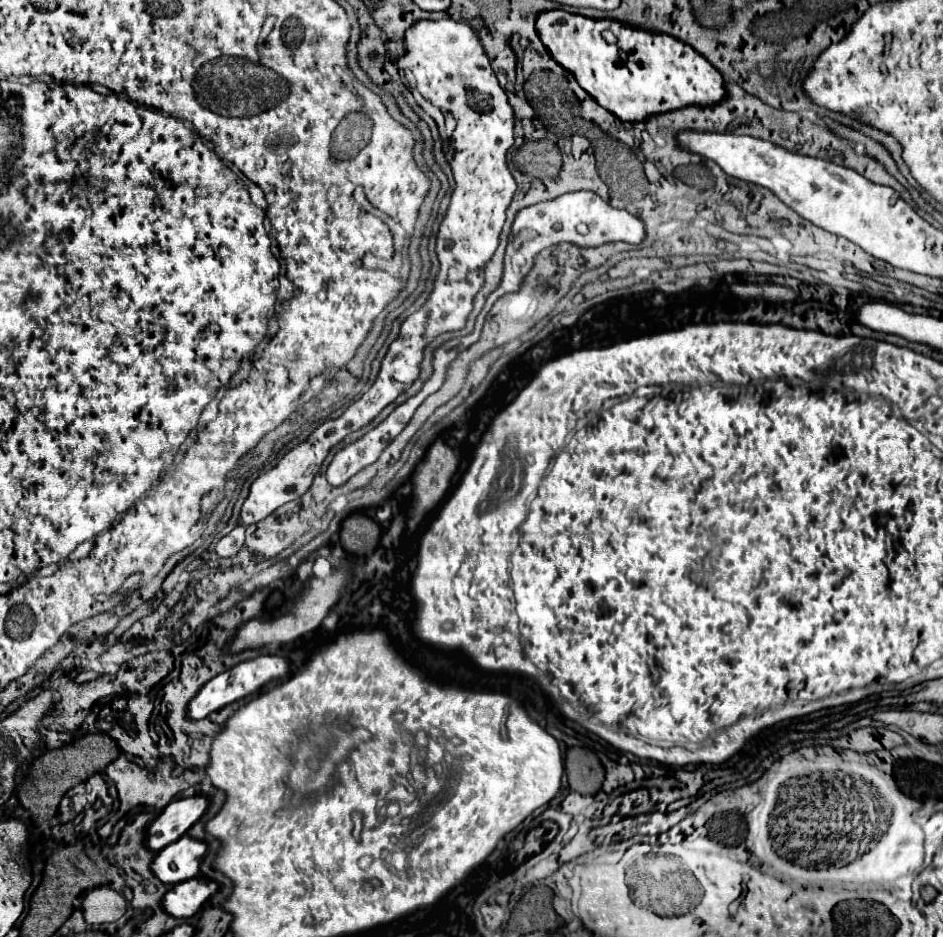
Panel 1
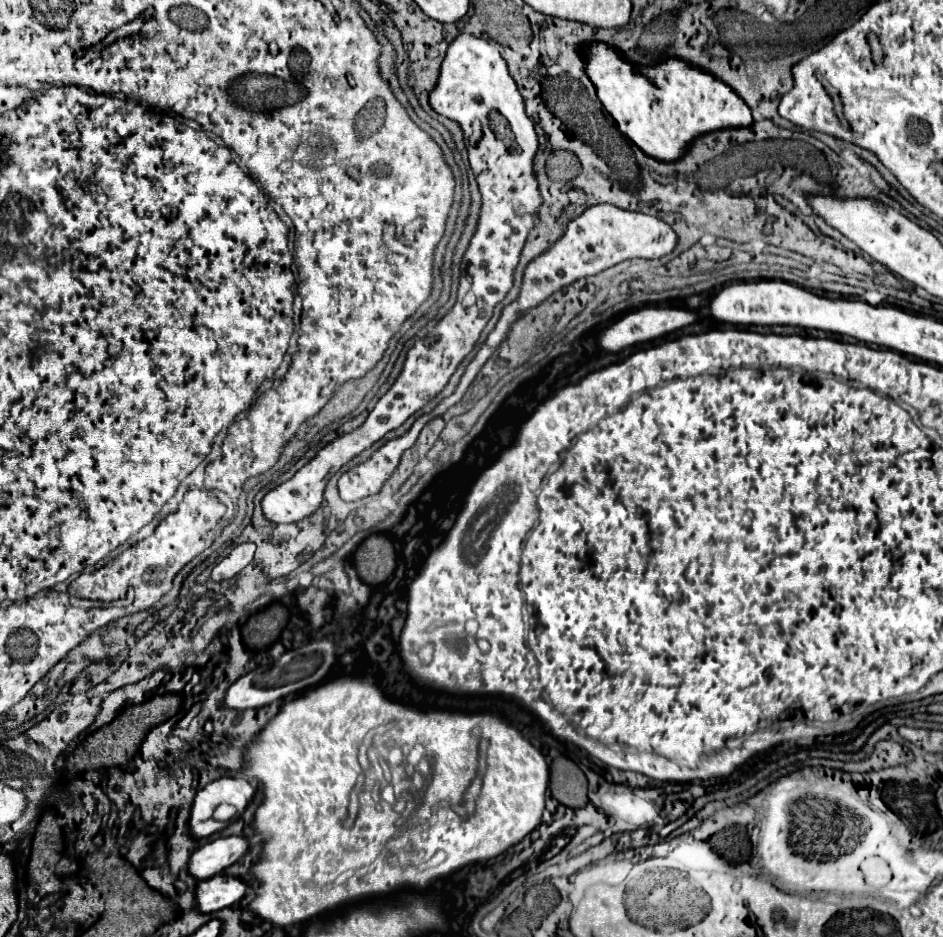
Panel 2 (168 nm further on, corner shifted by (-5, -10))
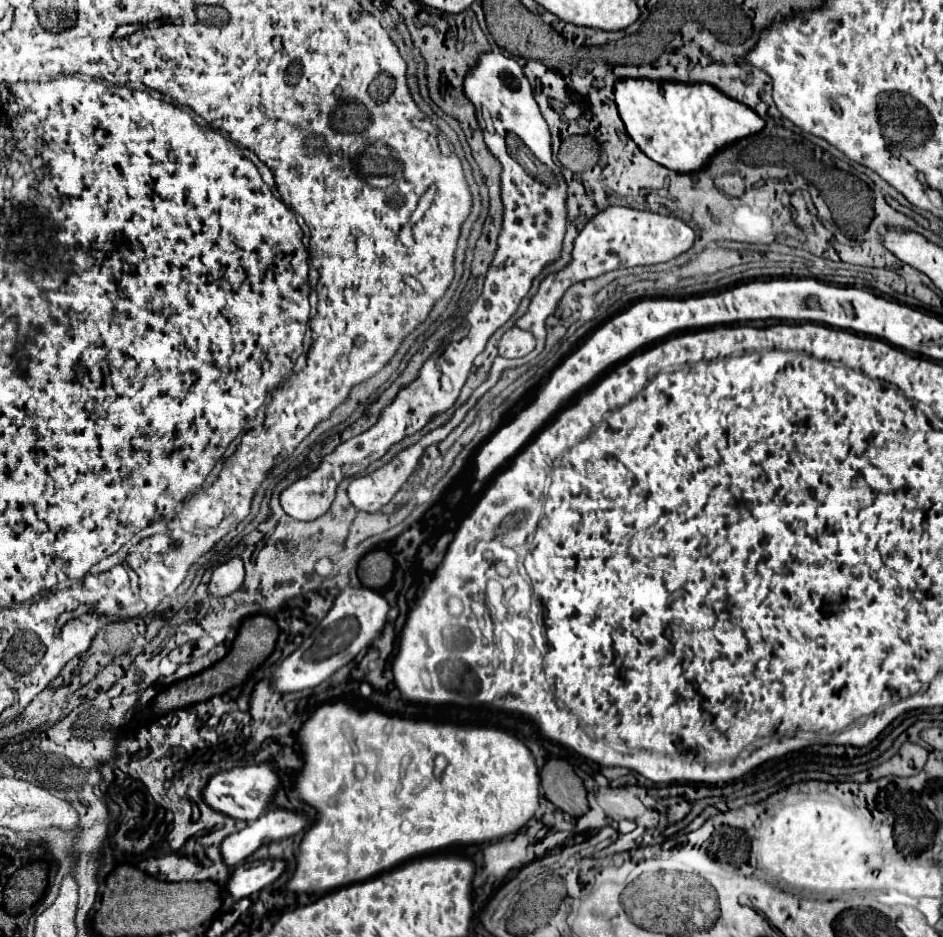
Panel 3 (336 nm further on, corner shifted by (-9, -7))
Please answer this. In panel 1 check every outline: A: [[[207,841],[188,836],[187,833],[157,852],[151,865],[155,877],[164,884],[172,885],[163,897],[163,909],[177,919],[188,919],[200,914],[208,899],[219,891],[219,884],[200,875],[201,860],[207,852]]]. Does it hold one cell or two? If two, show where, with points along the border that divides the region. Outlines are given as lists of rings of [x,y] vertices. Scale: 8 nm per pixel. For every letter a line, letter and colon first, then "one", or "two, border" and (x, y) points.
A: two, border (199, 875), (178, 881), (172, 885)

